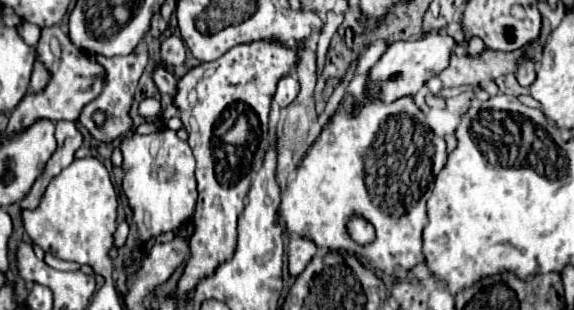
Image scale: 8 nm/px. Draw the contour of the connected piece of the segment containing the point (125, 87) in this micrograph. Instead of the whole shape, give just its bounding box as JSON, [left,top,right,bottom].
[79,43,147,141]

